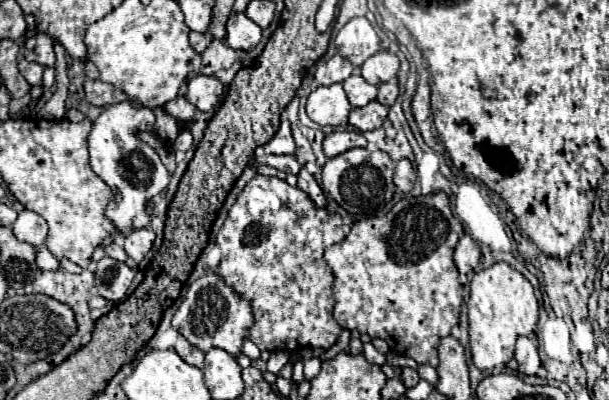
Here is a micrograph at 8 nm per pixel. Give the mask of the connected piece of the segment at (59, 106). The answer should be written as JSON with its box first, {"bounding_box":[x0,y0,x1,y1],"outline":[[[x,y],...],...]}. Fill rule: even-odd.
{"bounding_box":[37,42,67,120],"outline":[[[55,42],[55,72],[57,72],[57,90],[53,94],[53,98],[37,112],[39,118],[47,118],[47,120],[61,120],[65,116],[65,98],[67,98],[67,62],[65,62],[65,48],[61,46],[61,42]]]}

